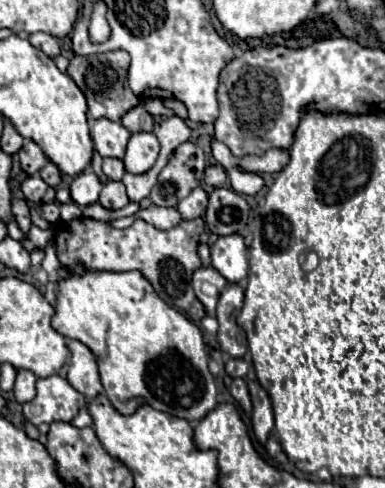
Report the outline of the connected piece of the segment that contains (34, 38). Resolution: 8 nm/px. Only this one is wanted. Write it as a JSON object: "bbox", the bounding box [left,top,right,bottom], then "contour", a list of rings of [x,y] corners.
{"bbox":[27,32,59,56],"contour":[[[45,32],[29,34],[27,40],[29,40],[35,48],[43,50],[47,56],[57,56],[57,54],[59,54],[59,42],[57,42],[57,38],[53,38],[53,36],[45,34]]]}

